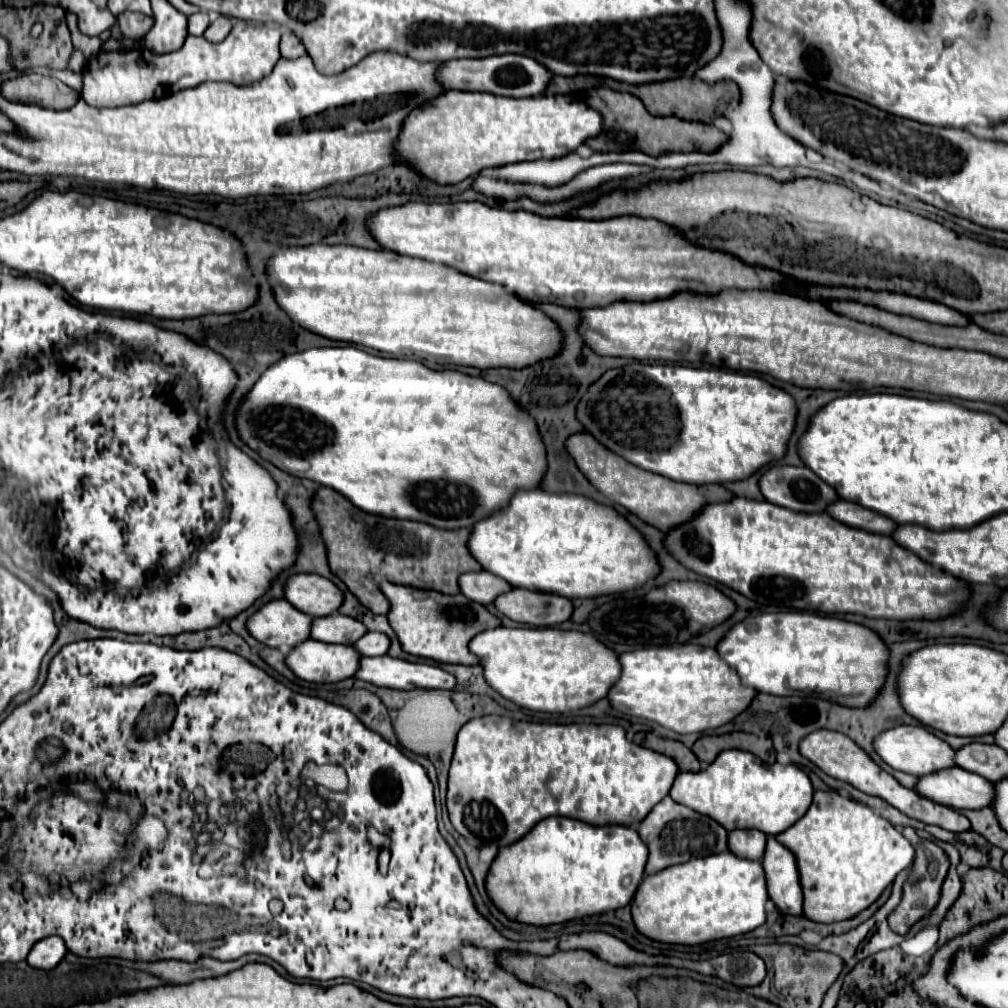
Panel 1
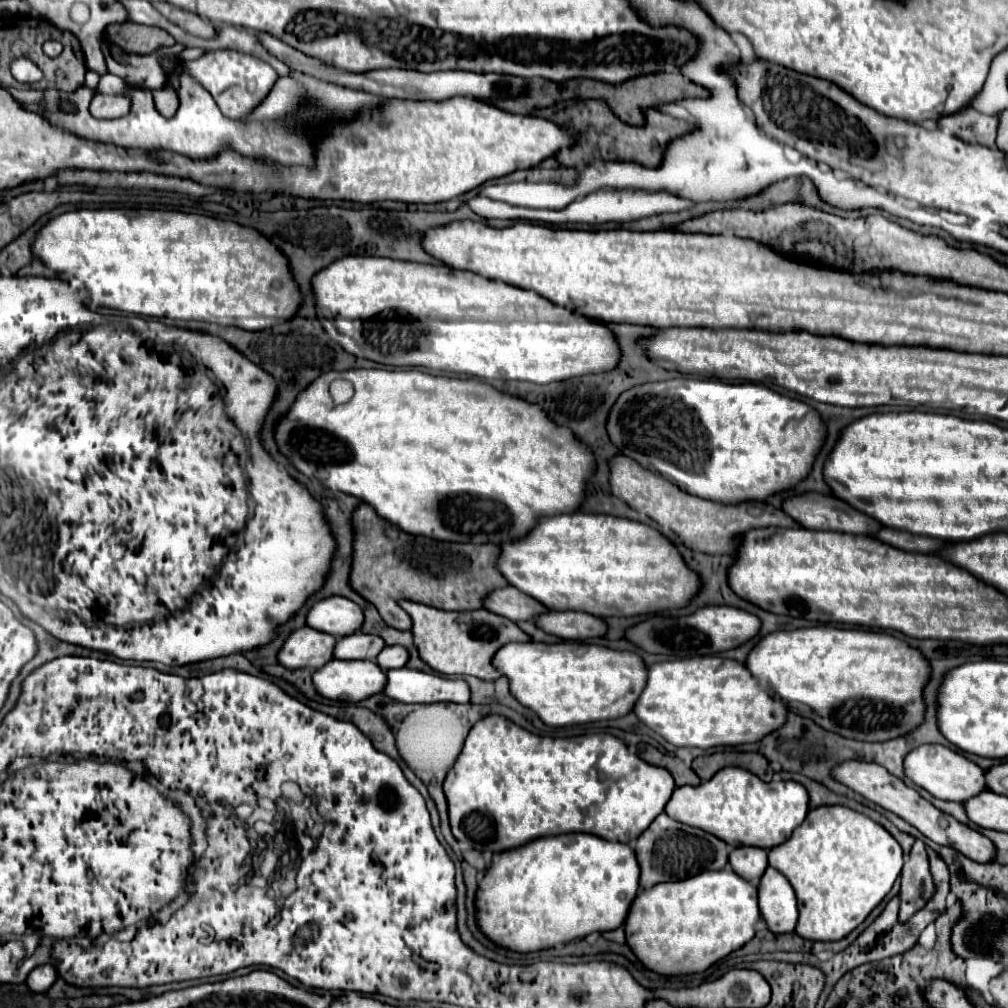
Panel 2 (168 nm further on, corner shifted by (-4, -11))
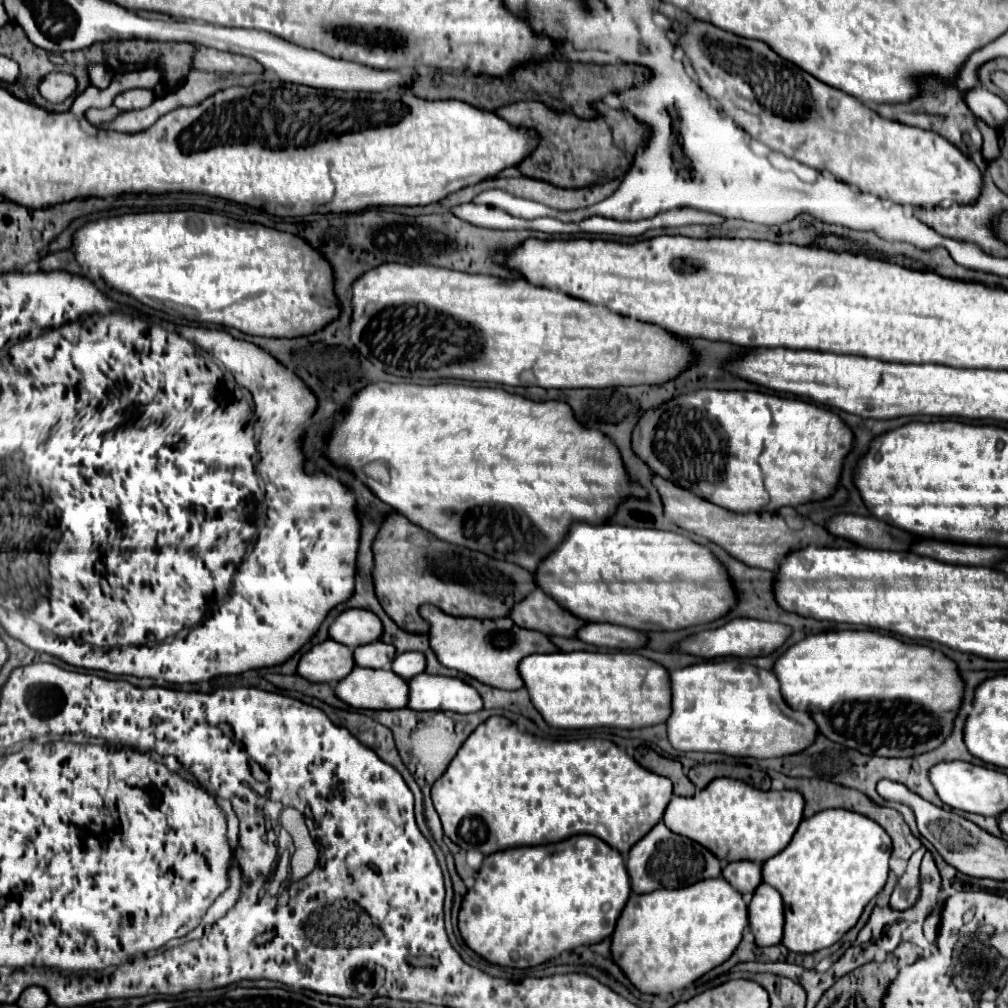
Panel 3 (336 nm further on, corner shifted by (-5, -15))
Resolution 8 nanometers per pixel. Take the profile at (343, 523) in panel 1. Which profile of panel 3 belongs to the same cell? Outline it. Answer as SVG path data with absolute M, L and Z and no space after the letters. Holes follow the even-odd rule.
M388 512L372 544L374 568L372 582L384 612L408 632L426 632L426 622L420 618L418 608L422 604L432 604L442 608L450 616L476 616L476 618L496 618L506 616L514 602L520 602L536 586L528 570L518 564L490 558L482 552L468 550L464 546L454 546L440 542L422 528L410 524L398 512ZM418 534L418 548L416 548ZM418 562L418 570L416 570ZM532 578L532 586L530 586Z

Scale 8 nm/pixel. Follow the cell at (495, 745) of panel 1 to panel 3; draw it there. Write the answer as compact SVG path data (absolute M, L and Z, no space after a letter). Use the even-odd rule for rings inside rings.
M490 716L486 722L482 722L470 736L468 740L460 746L458 754L454 756L452 764L448 766L448 770L440 776L440 780L436 780L436 784L432 786L432 802L434 808L442 820L444 826L444 834L456 842L460 848L464 850L480 850L482 854L492 854L492 852L500 852L512 846L536 846L536 844L552 844L552 842L560 842L566 840L570 836L576 834L592 834L598 836L600 840L604 840L608 846L616 848L620 854L628 854L630 848L644 838L662 818L668 802L672 798L672 782L664 776L658 776L646 768L642 768L634 758L630 758L622 748L618 748L614 742L610 740L602 740L602 738L588 738L584 740L551 740L540 738L536 740L536 736L528 734L528 732L520 732L516 728L516 724L512 724L508 718L504 716Z

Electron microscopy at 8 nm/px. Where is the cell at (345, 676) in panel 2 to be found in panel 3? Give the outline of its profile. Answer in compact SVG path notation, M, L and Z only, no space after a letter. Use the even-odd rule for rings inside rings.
M356 666L334 684L334 694L352 708L404 708L408 702L408 684L392 670Z

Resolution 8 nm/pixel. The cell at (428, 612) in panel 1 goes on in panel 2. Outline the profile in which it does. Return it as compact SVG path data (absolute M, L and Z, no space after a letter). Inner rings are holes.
M403 600L401 608L413 620L413 638L419 648L419 656L441 674L469 674L481 680L497 680L499 670L493 668L491 660L495 652L509 642L529 642L527 636L515 622L497 616L489 610L467 610L467 612L445 612L425 604Z

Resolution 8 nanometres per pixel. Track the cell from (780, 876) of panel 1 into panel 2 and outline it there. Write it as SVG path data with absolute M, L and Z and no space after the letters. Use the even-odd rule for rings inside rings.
M767 868L759 882L759 910L773 934L793 932L797 924L797 900L789 880L775 868Z

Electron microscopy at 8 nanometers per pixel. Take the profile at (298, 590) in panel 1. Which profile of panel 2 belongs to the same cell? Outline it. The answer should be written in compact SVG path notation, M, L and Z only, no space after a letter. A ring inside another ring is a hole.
M331 596L331 598L319 600L309 610L307 624L315 630L323 630L339 638L339 636L347 636L347 632L361 630L363 610L355 602L343 596Z

